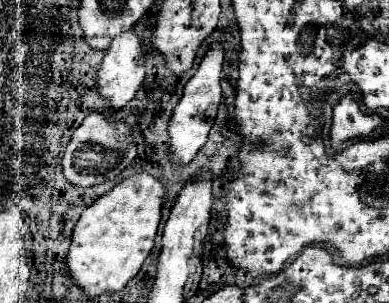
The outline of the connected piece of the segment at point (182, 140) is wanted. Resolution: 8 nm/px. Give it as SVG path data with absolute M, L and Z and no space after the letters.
M211 42L211 46L209 46L207 54L203 56L197 72L185 84L183 98L179 100L177 108L173 110L173 118L171 118L171 124L169 124L171 162L177 162L177 164L191 162L191 158L195 158L199 148L207 142L207 134L209 134L209 130L213 126L213 118L215 118L219 102L221 102L221 86L219 86L219 82L221 82L223 60L225 60L223 46L219 42Z

